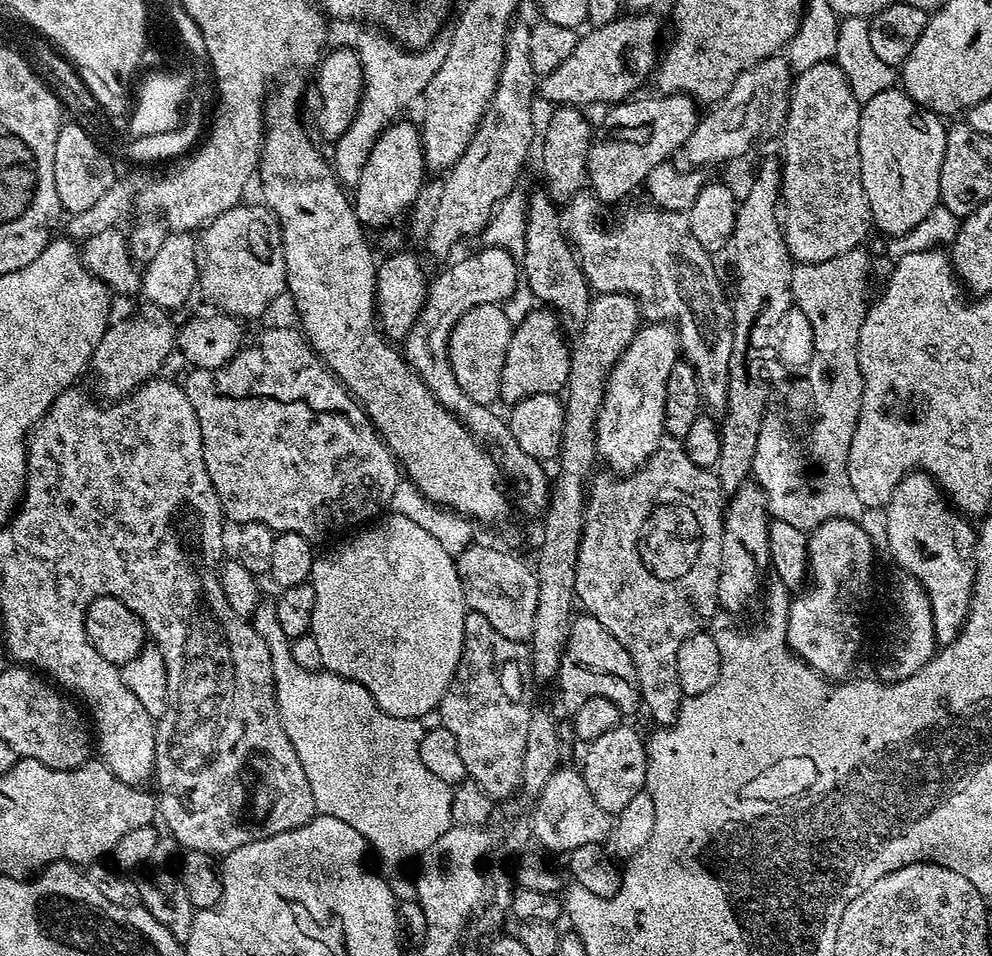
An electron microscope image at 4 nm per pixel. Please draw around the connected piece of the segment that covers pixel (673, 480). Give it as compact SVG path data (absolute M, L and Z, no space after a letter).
M672 446L676 448L661 447L657 452L646 461L646 470L643 472L652 472L654 480L658 480L656 484L656 494L650 498L650 504L646 506L644 514L640 520L584 520L582 526L582 538L578 546L578 554L576 555L576 573L574 574L574 586L576 587L574 596L587 615L593 616L598 622L602 622L602 626L606 630L610 630L610 634L614 634L614 638L618 638L618 642L622 642L622 646L626 650L626 654L630 654L630 658L634 662L634 670L636 671L636 686L640 690L640 699L643 707L648 707L648 712L657 721L660 726L667 726L672 723L677 708L682 703L682 693L678 686L678 678L676 677L676 655L678 654L678 646L682 646L682 642L686 642L686 638L690 638L690 634L698 634L705 631L706 626L712 620L712 611L717 611L717 594L721 561L722 534L724 522L724 509L726 507L725 497L720 491L720 484L716 481L715 475L709 469L702 466L694 466L694 462L690 462L690 458L685 454L683 447Z

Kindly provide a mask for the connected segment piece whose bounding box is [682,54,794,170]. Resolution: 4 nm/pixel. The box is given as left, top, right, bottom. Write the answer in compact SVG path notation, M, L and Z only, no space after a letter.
M780 54L768 56L762 62L738 74L734 86L730 86L727 94L709 107L712 109L708 113L705 111L701 115L700 121L694 126L694 134L686 138L682 149L682 157L684 156L685 162L688 163L685 165L700 170L705 167L703 164L724 164L727 160L736 160L739 156L746 155L751 150L752 144L766 139L767 136L779 137L787 120L788 100L791 98L793 81L794 71L787 59Z

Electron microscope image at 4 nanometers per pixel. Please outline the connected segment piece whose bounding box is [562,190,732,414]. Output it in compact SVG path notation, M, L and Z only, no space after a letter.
M581 190L573 200L569 200L562 208L562 227L565 237L570 241L580 262L580 269L584 271L584 278L588 281L589 289L593 293L602 292L621 292L627 296L633 296L636 304L640 308L641 317L648 322L671 322L676 329L676 336L680 339L680 351L683 359L692 369L696 371L696 377L700 383L700 399L703 407L709 413L723 413L726 406L726 394L728 393L728 375L730 374L730 346L732 345L732 306L726 299L724 300L724 288L720 285L720 280L716 277L716 268L712 265L713 257L706 250L702 250L702 245L698 243L698 238L694 238L694 234L690 230L690 222L687 215L683 212L671 212L665 208L657 208L655 206L647 206L648 208L632 208L617 224L612 224L609 228L604 228L604 224L600 221L600 211L602 205L591 191Z

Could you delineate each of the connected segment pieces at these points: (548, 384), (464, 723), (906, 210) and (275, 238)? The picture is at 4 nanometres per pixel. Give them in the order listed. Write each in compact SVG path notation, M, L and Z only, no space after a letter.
M543 306L533 307L532 312L513 327L510 346L506 346L506 362L502 362L499 399L505 400L505 405L514 405L534 394L560 394L565 391L570 370L570 348L567 343L564 345L563 334L555 312Z
M465 611L462 654L438 709L439 723L450 730L454 742L458 742L462 766L468 771L467 779L474 781L489 798L497 798L504 792L503 782L496 780L496 768L519 769L526 746L528 722L525 713L508 708L500 716L500 700L520 700L524 696L520 652L516 648L519 648L517 641L498 634L482 614Z
M893 86L862 104L858 154L872 223L885 232L885 237L906 235L937 206L942 158L946 154L946 124L937 113L921 108L907 92Z
M241 202L236 204L230 210L226 210L222 214L218 214L214 219L209 220L206 227L199 233L198 236L198 292L201 292L210 303L213 304L213 309L219 310L221 313L239 318L241 321L249 322L248 320L256 320L280 295L285 295L286 285L288 283L288 275L284 269L284 251L280 245L280 224L276 220L276 215L265 208L263 203L248 204L249 202Z

